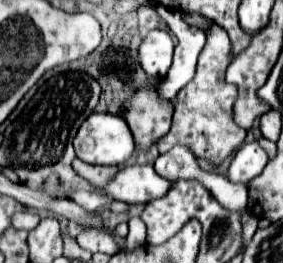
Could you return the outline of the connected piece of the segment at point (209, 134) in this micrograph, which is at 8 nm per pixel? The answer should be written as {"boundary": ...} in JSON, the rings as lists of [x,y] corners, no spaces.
{"boundary":[[[211,26],[207,30],[207,44],[199,54],[197,72],[193,80],[183,86],[173,100],[173,124],[171,130],[157,140],[157,148],[161,154],[169,152],[173,146],[187,146],[199,158],[207,158],[213,164],[225,160],[235,148],[239,148],[245,140],[245,130],[233,122],[233,102],[237,96],[237,88],[225,82],[225,70],[231,64],[231,40],[221,30],[221,26]]]}

